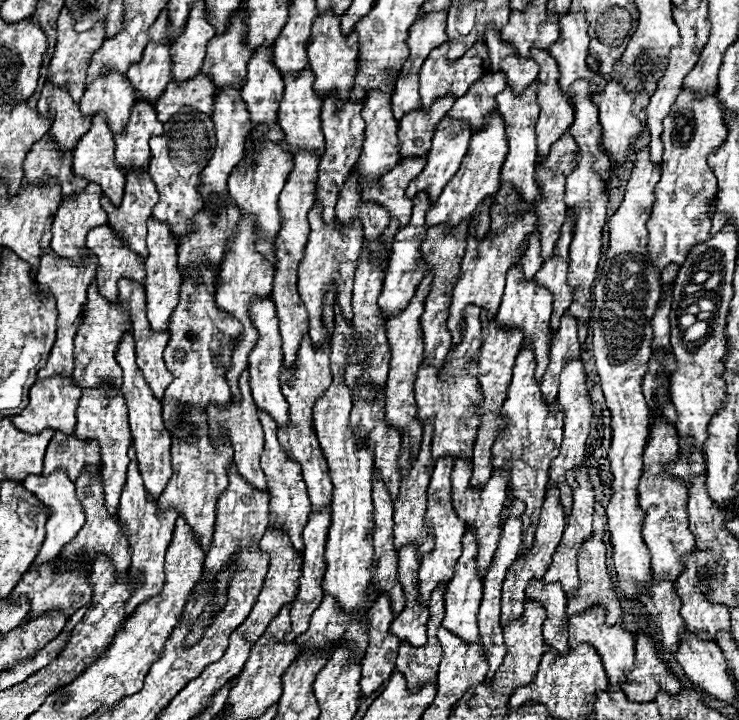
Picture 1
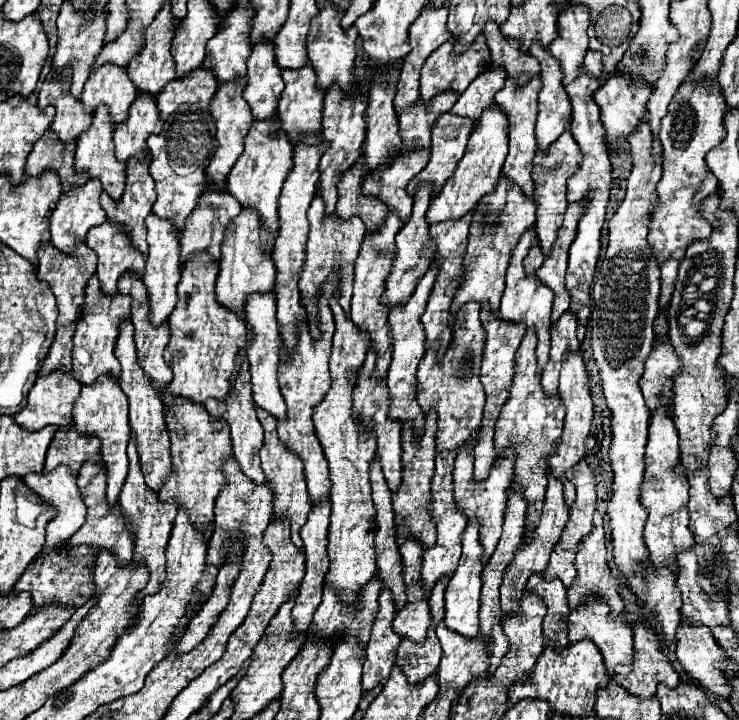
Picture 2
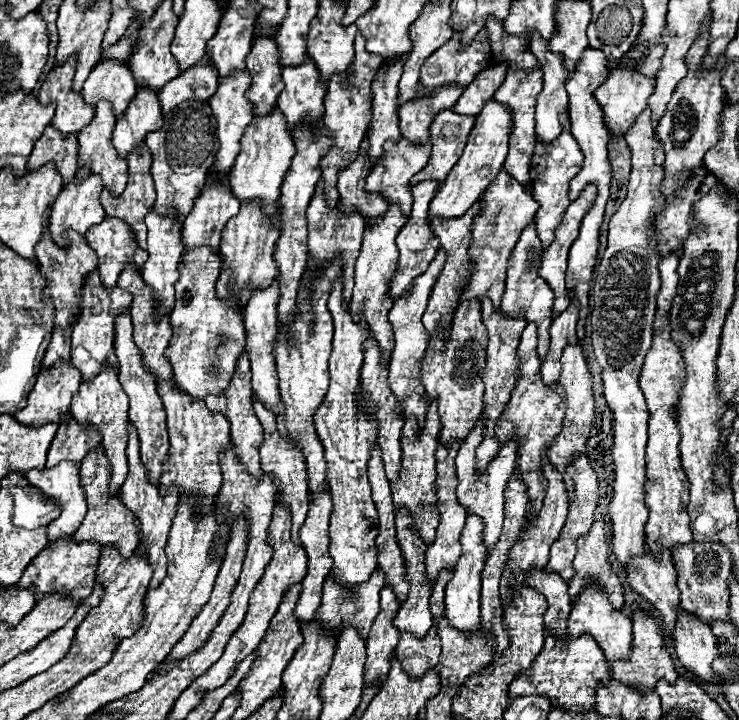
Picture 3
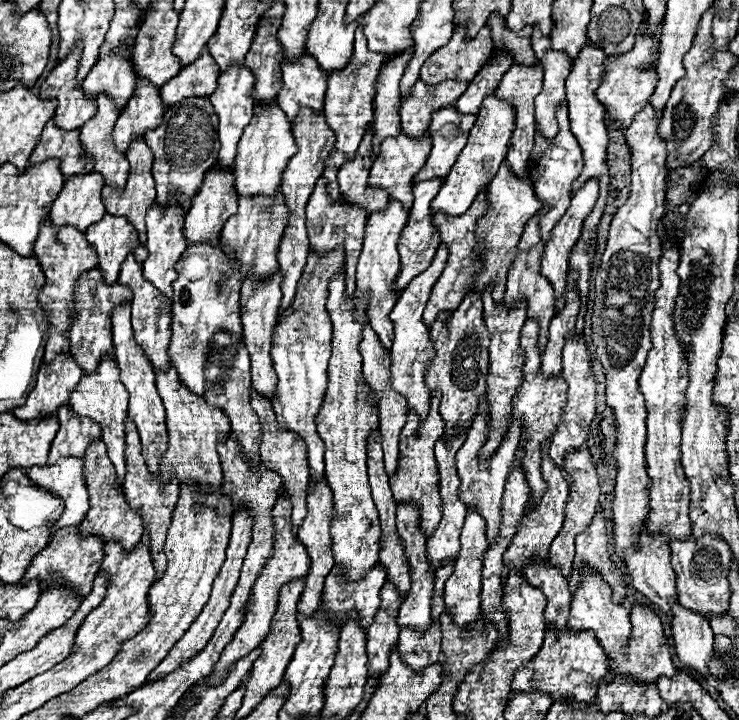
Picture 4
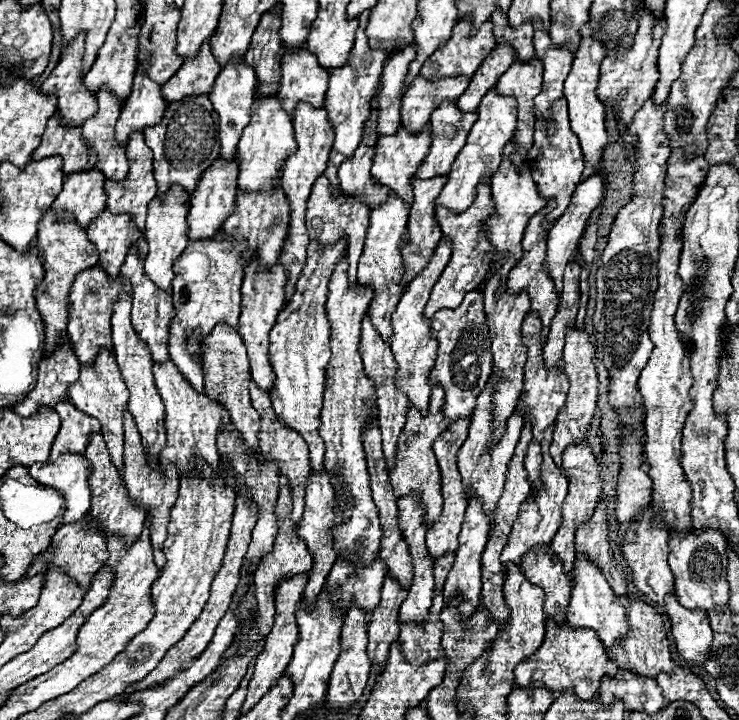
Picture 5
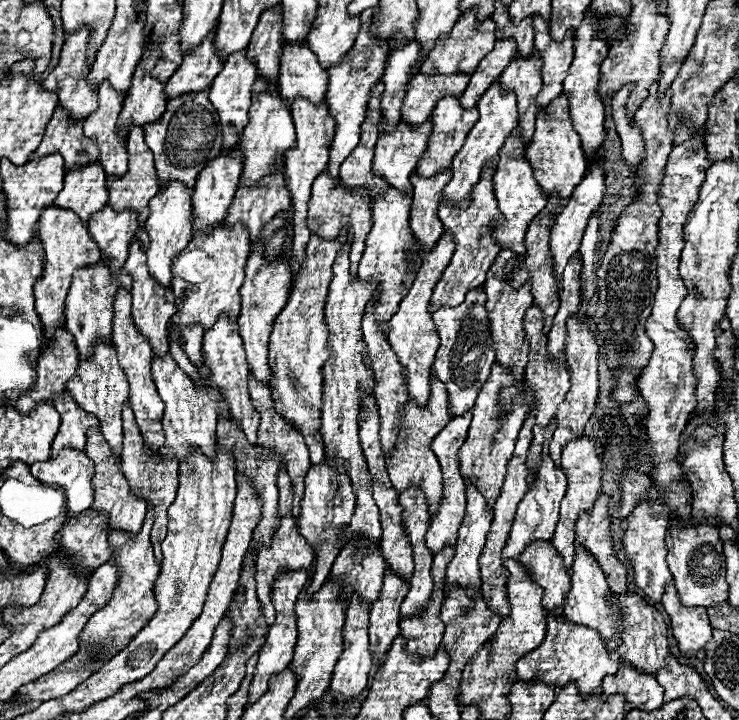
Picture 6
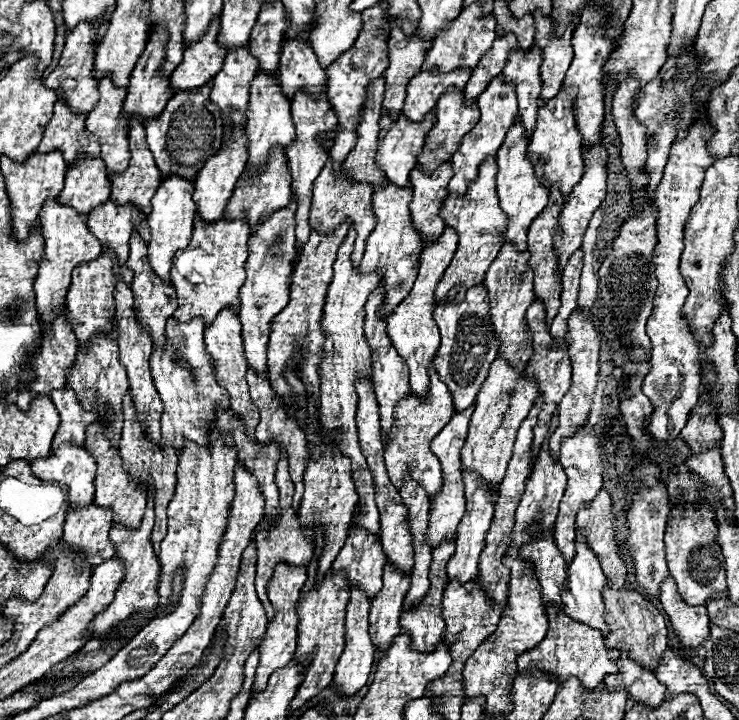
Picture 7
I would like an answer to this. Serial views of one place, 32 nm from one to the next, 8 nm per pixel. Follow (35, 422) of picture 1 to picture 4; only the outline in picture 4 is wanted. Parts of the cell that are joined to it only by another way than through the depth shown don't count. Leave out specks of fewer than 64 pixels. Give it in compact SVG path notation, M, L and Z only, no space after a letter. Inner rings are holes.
M70 352L58 354L50 364L42 362L34 390L28 394L26 404L18 406L14 414L20 420L34 420L56 414L56 408L68 404L72 388L78 384L82 370Z

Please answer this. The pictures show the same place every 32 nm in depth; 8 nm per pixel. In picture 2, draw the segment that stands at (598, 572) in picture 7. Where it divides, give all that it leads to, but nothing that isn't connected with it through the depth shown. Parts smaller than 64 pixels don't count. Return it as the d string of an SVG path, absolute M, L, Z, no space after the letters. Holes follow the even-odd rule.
M588 596L584 600L584 604L568 616L568 638L570 638L570 642L590 638L600 648L610 676L614 676L616 664L632 662L632 628L630 628L630 624L624 620L622 614L618 618L610 618L610 606L596 596Z

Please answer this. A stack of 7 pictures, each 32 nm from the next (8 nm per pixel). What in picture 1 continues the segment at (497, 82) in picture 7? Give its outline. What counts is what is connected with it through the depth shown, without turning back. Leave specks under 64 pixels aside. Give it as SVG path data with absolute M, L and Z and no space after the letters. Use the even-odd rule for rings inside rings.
M498 110L490 112L488 118L484 120L484 126L472 134L468 152L460 164L460 170L452 176L452 180L444 186L444 192L440 198L428 208L426 212L426 228L436 226L436 224L460 224L462 218L470 218L470 222L478 223L478 238L486 234L490 228L490 206L491 204L482 203L486 196L492 196L498 190L500 184L500 168L502 162L506 160L508 154L508 144L506 144L506 128L504 128L504 118ZM481 204L481 217L475 218L476 208Z

